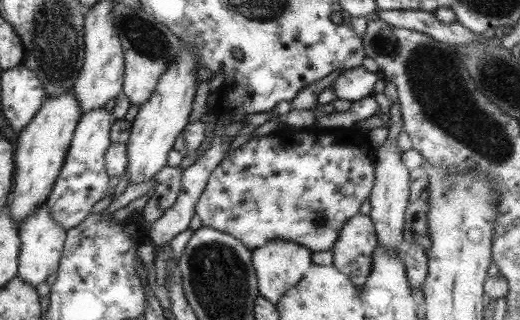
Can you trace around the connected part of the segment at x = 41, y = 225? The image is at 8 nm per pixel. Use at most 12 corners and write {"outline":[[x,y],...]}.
{"outline":[[45,202],[18,226],[17,276],[57,271],[64,230]]}

